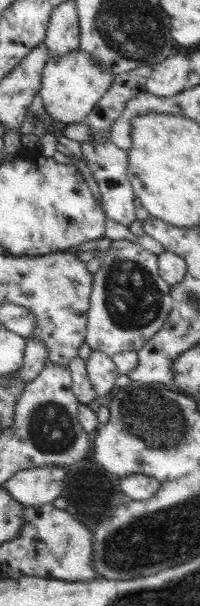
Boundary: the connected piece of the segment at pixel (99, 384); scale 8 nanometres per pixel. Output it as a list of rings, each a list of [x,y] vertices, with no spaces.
[[[103,351],[91,352],[87,360],[88,377],[95,391],[102,397],[112,395],[117,388],[116,379],[119,373],[117,364],[114,360]]]

